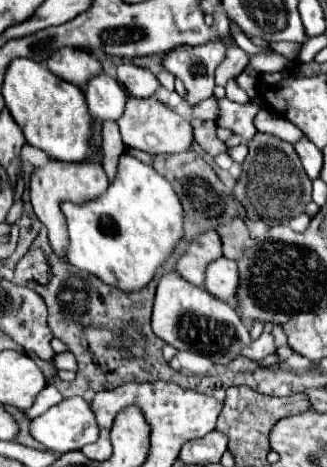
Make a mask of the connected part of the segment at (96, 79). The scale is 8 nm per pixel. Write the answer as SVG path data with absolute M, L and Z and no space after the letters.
M104 72L98 76L92 76L88 80L84 96L88 102L90 114L102 122L118 120L124 112L124 104L128 98L128 94L120 86L120 82Z

